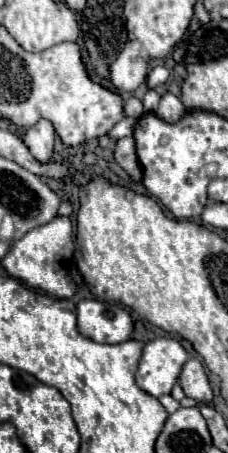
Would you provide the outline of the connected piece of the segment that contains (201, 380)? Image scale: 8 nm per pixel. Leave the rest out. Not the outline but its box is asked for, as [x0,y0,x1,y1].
[178,358,212,404]

